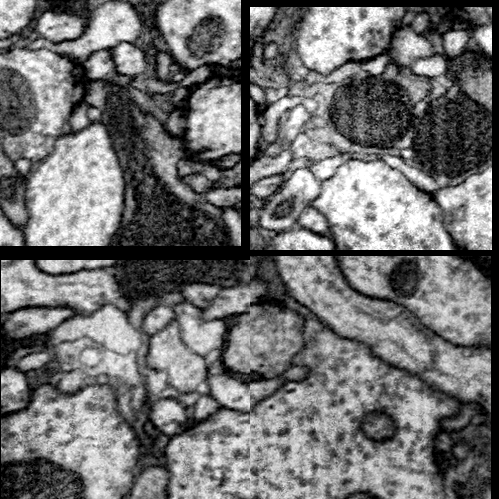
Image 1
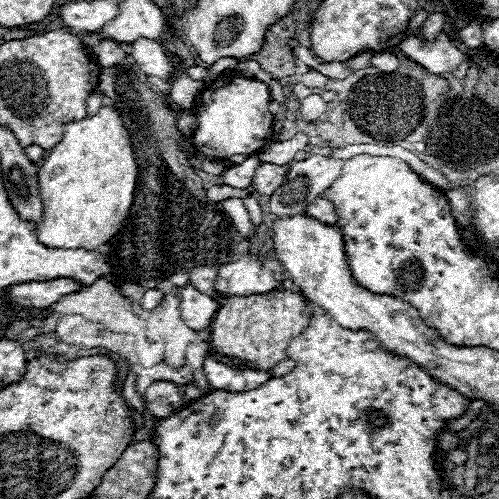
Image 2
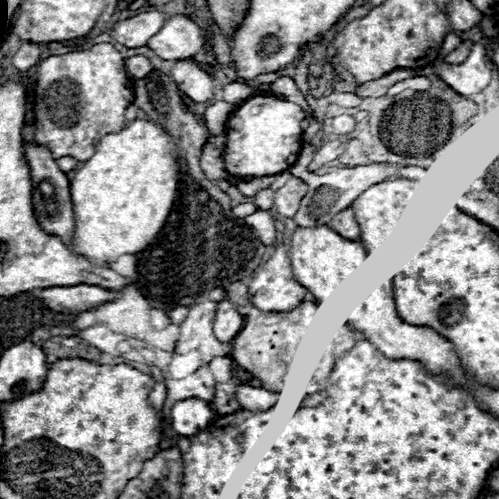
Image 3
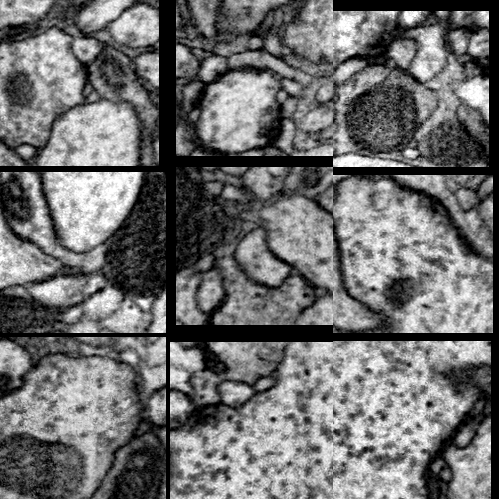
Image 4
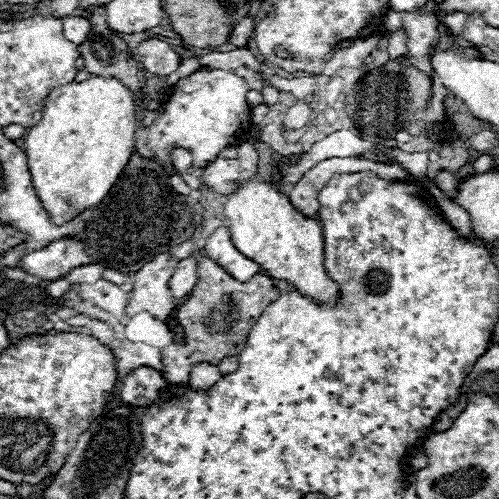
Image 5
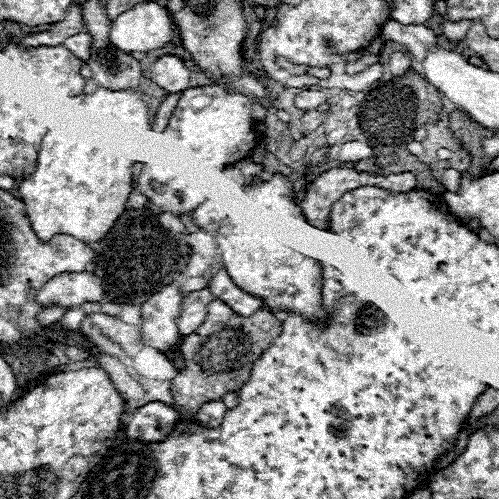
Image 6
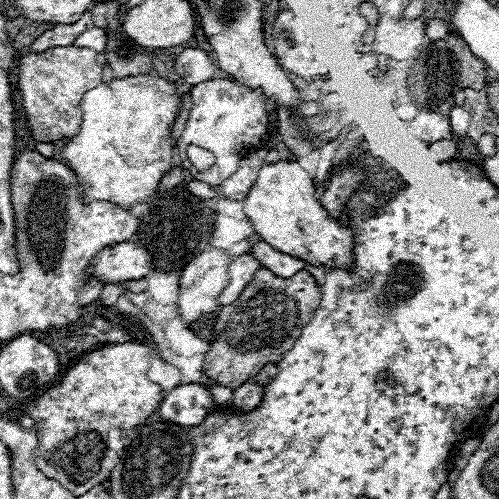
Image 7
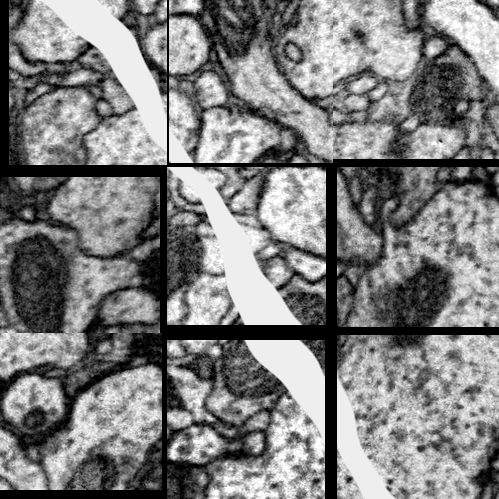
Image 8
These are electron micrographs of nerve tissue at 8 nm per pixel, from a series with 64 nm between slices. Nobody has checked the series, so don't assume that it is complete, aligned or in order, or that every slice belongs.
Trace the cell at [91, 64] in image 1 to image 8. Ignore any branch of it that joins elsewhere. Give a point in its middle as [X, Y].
[79, 78]

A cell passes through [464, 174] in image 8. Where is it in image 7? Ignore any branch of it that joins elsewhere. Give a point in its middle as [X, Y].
[460, 120]

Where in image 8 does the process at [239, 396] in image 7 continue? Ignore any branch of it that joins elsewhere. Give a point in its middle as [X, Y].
[254, 444]

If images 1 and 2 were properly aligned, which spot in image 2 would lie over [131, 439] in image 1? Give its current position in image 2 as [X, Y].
[121, 418]

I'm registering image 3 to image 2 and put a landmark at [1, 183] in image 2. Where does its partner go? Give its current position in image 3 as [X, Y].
[30, 192]

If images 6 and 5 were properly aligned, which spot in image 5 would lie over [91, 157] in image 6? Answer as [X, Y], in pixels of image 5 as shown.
[97, 113]

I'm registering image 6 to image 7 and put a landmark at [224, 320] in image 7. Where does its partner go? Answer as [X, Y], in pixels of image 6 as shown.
[188, 348]

